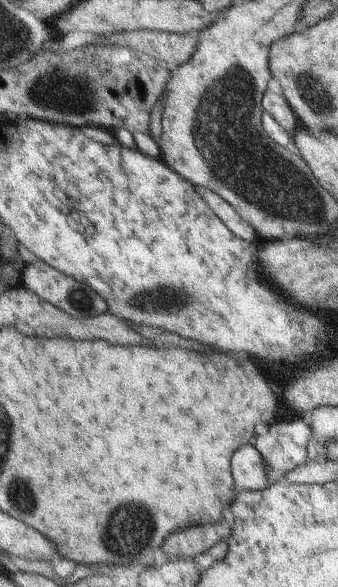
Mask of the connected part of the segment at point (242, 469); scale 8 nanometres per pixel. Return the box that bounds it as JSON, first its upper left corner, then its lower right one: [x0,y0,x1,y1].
[232,444,267,491]

